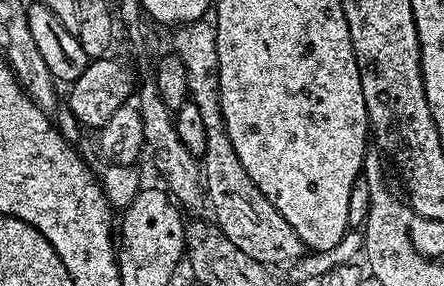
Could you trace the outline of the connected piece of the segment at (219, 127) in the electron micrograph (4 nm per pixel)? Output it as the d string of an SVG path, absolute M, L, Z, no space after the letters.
M211 20L193 21L175 30L176 38L170 45L177 59L184 64L188 80L187 96L198 107L206 127L206 151L202 158L202 180L206 192L207 208L212 208L211 220L216 229L223 232L235 247L246 255L267 267L274 265L291 266L305 256L306 250L302 239L282 219L278 207L258 191L254 179L246 175L246 167L238 159L238 151L234 151L234 143L230 143L230 135L226 131L226 123L222 115L220 102L220 76L218 75L218 43L216 27Z

